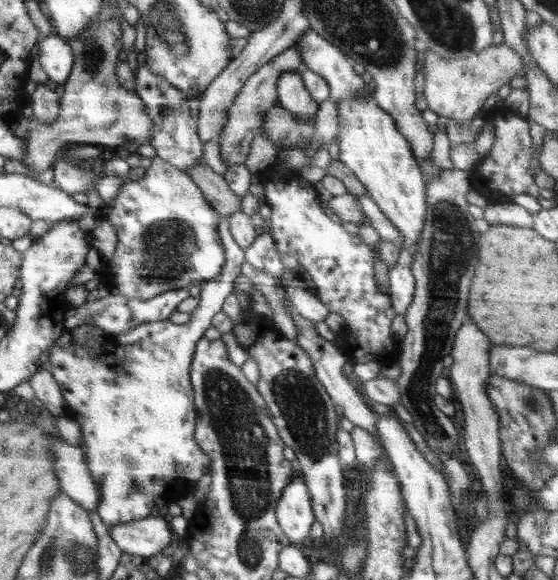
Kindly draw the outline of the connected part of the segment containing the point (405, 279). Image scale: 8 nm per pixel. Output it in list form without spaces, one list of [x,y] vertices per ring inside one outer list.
[[[395,262],[389,267],[388,278],[390,281],[388,293],[391,295],[392,307],[396,314],[405,315],[415,293],[416,281],[413,272],[410,267],[403,267]]]

